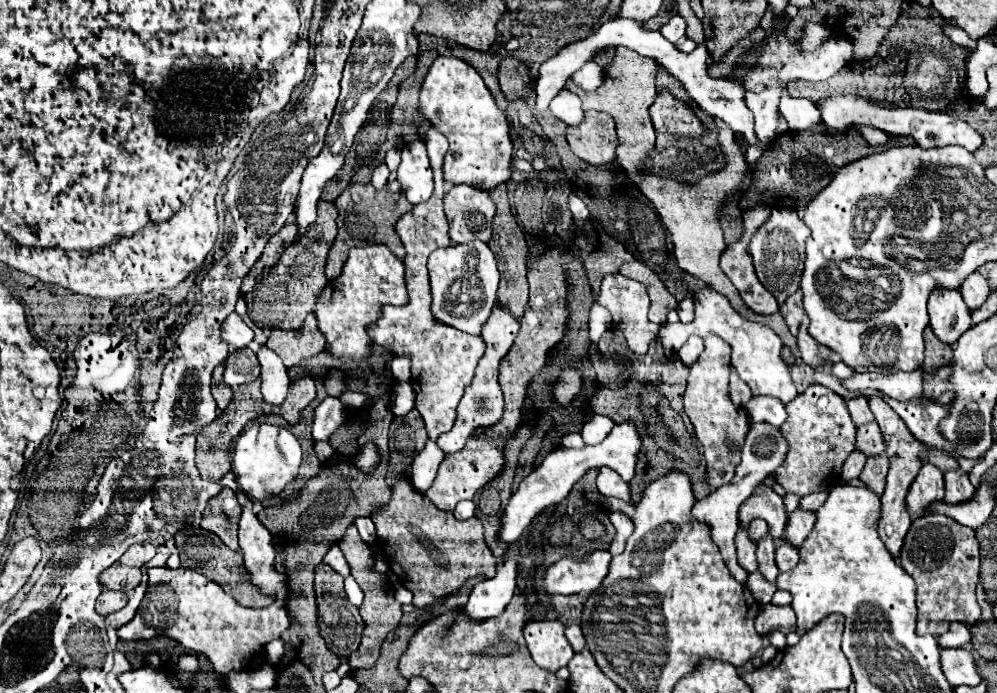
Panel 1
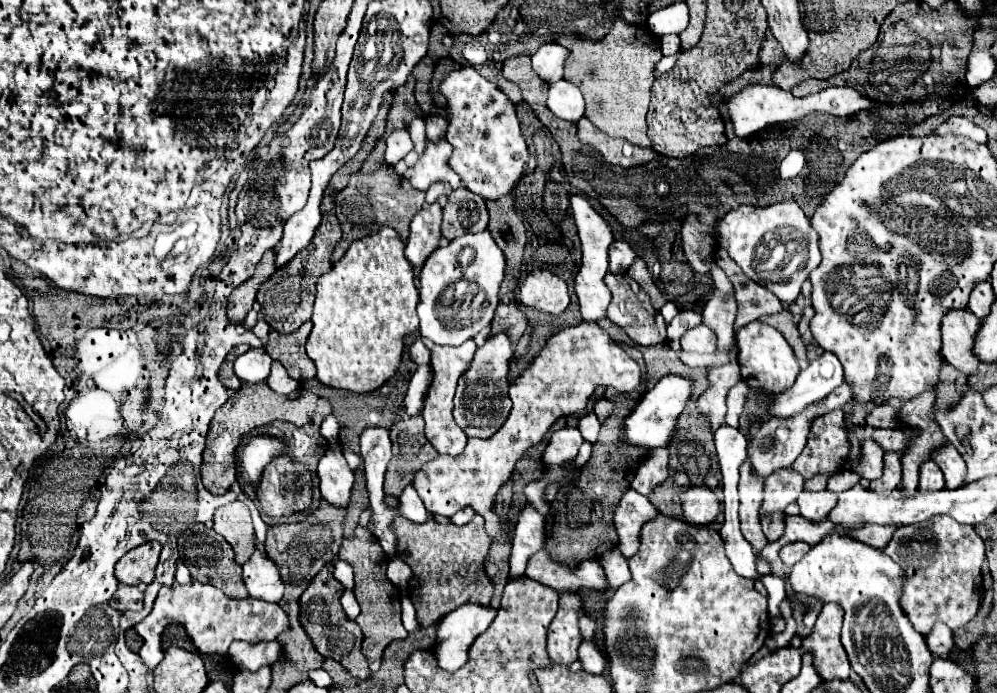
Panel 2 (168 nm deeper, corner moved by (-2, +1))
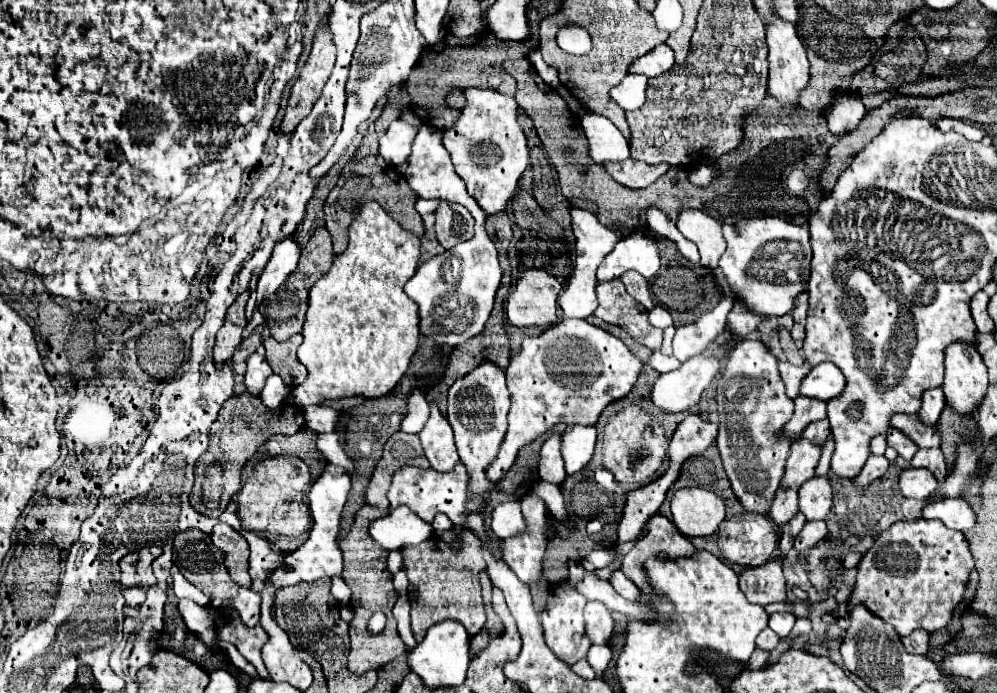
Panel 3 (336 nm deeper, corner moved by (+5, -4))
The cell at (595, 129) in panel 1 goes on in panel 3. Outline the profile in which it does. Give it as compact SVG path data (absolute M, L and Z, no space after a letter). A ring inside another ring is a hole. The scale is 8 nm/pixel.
M634 158L616 162L616 164L604 164L606 172L622 186L628 188L646 188L650 186L658 176L662 176L670 164L646 164L646 162L638 162Z

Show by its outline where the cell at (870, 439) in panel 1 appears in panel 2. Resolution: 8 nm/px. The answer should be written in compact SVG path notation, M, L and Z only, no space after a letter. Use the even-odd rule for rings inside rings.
M875 429L873 439L881 443L885 451L899 451L903 453L911 445L911 437L905 435L903 431L891 431L891 429Z

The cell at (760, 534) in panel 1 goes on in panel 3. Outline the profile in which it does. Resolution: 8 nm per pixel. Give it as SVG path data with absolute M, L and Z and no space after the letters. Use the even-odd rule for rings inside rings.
M798 438L790 448L780 488L800 488L806 480L814 476L818 458L820 458L820 448L804 438Z

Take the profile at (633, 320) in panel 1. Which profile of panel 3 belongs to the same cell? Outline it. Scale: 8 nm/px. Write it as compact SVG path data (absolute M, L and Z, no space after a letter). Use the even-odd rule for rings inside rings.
M620 280L600 282L596 294L600 302L594 312L596 318L624 328L636 342L648 346L650 350L660 350L662 330L648 322L648 310L626 292Z

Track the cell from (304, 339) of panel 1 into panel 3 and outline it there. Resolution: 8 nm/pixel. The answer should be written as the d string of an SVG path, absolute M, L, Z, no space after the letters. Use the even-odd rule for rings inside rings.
M294 334L292 338L288 338L284 342L278 342L274 338L268 338L264 342L266 360L268 360L272 372L282 376L282 380L288 386L298 384L296 380L302 376L306 378L306 368L296 358L296 350L300 344L302 344L302 334Z

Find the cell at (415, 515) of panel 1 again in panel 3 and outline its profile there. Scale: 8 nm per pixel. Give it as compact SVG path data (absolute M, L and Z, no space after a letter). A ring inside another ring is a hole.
M462 530L458 536L460 548L452 548L448 542L438 540L438 536L428 538L416 548L402 548L404 564L402 572L408 576L408 598L412 604L412 630L416 642L422 642L426 630L442 620L458 620L464 624L470 636L478 634L486 624L484 602L480 594L478 574L486 568L480 540L470 532Z

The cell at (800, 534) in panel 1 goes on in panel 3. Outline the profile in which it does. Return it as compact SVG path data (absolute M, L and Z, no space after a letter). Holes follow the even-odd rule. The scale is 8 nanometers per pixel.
M826 476L804 482L798 490L798 506L806 520L826 520L832 508L832 486Z

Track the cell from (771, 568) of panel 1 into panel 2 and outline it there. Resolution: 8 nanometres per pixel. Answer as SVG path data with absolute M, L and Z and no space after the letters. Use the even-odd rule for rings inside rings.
M775 511L769 515L761 515L761 525L767 541L777 541L785 533L785 513Z

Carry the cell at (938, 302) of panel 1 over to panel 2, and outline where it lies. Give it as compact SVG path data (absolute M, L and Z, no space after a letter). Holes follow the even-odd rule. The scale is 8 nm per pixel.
M953 311L943 317L943 357L967 377L981 365L979 357L973 353L979 327L981 321L969 311Z

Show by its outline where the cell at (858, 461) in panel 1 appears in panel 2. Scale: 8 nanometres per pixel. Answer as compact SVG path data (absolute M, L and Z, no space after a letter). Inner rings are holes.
M867 435L863 439L863 459L859 461L859 467L853 467L853 471L869 481L879 479L883 475L883 455L885 451L881 449L881 445Z

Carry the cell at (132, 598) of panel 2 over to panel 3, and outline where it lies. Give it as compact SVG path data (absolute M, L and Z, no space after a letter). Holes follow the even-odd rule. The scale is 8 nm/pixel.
M138 587L124 588L122 594L124 594L124 598L126 598L126 606L128 606L130 610L140 608L142 602L146 599L146 591Z

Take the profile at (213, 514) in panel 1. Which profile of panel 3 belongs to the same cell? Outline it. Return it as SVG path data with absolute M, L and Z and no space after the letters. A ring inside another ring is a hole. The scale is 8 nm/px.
M218 522L212 530L212 542L224 552L224 564L230 572L230 578L240 586L250 586L250 574L248 574L248 556L250 548L248 542L240 532L236 532L232 526Z

